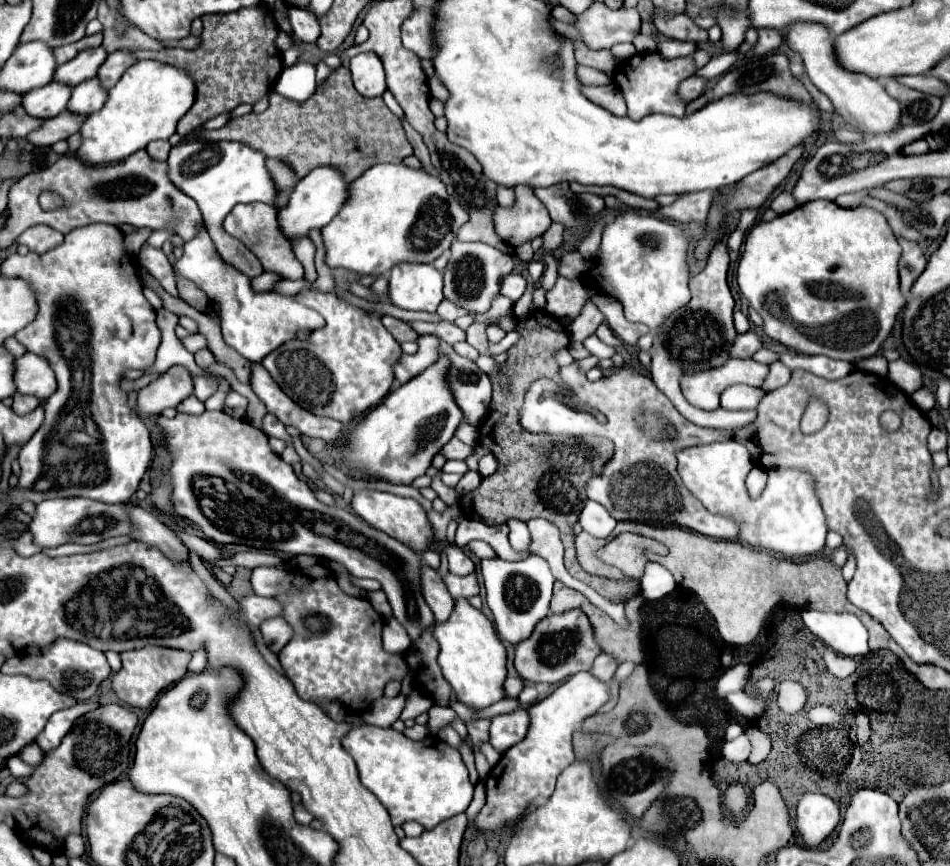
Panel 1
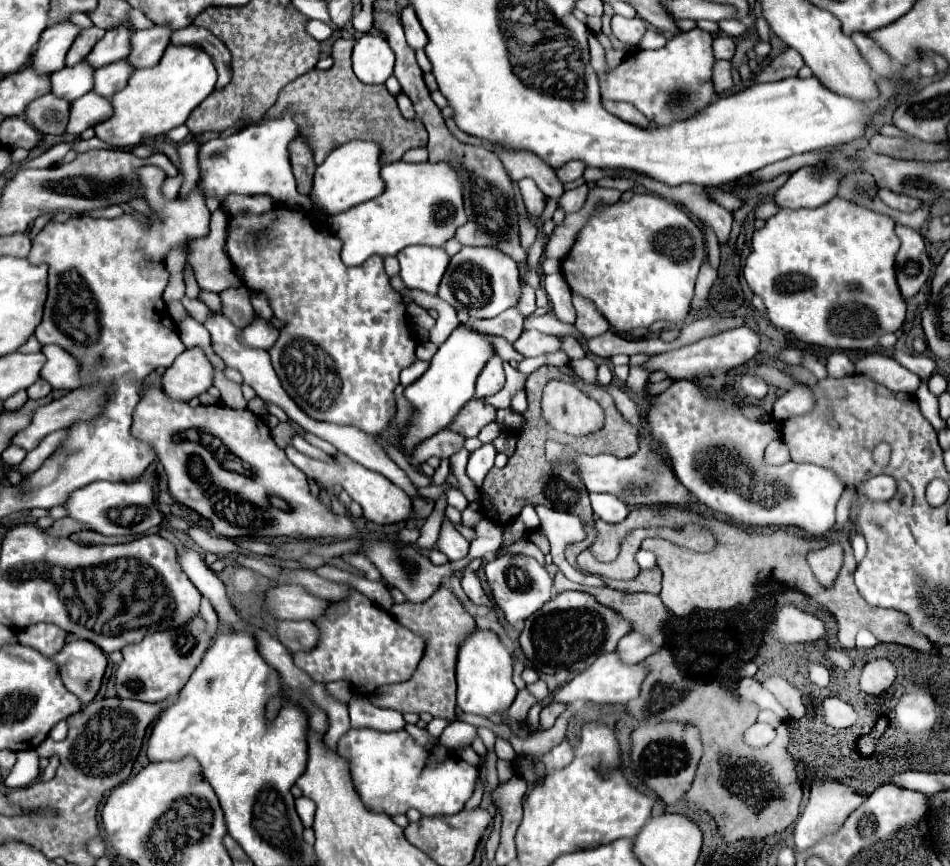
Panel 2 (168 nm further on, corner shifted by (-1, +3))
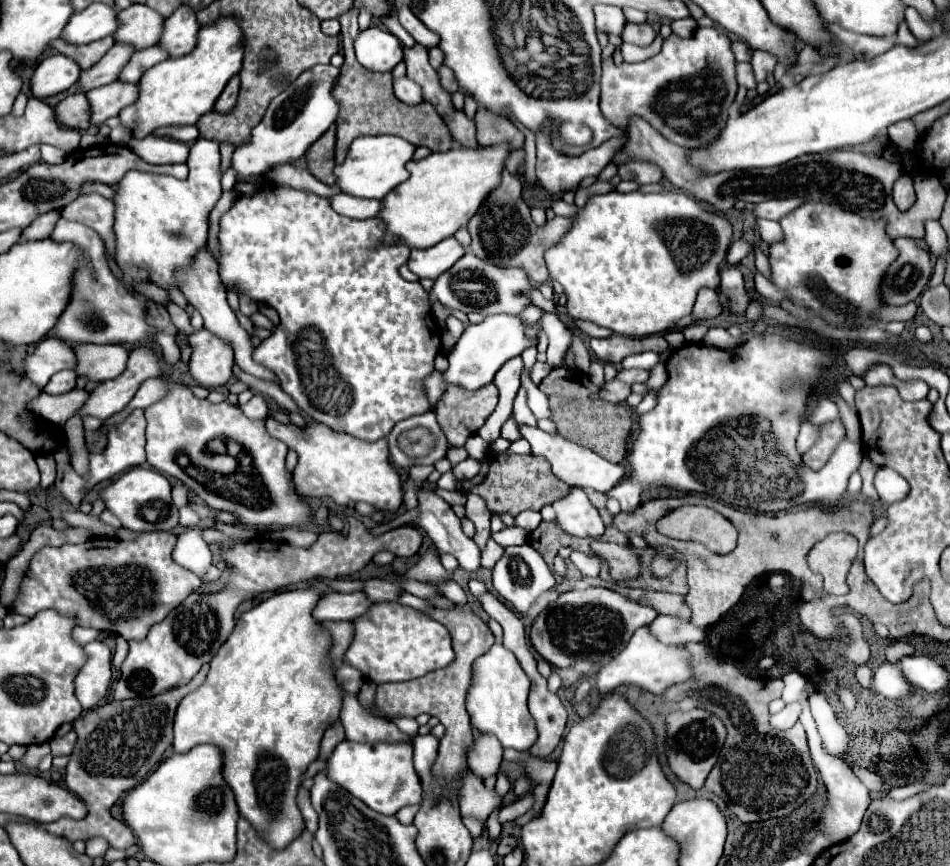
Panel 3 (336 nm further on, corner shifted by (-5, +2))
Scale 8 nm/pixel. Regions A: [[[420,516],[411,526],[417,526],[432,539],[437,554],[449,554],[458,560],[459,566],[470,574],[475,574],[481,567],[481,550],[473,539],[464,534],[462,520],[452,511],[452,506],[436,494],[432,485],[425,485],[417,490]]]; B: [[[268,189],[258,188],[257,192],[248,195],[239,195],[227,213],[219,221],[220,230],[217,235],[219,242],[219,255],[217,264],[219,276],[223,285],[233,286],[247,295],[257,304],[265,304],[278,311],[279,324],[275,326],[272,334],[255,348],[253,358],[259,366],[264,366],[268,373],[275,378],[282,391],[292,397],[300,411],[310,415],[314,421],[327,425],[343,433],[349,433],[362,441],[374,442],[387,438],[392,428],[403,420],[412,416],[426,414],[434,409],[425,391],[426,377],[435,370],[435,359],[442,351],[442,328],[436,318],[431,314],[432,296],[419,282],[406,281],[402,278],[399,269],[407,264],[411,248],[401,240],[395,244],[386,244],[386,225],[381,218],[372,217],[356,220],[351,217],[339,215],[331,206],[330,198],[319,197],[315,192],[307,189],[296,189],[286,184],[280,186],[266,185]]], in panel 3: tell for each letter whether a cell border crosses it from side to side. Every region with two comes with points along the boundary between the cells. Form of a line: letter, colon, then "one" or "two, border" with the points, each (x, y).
A: one
B: one

